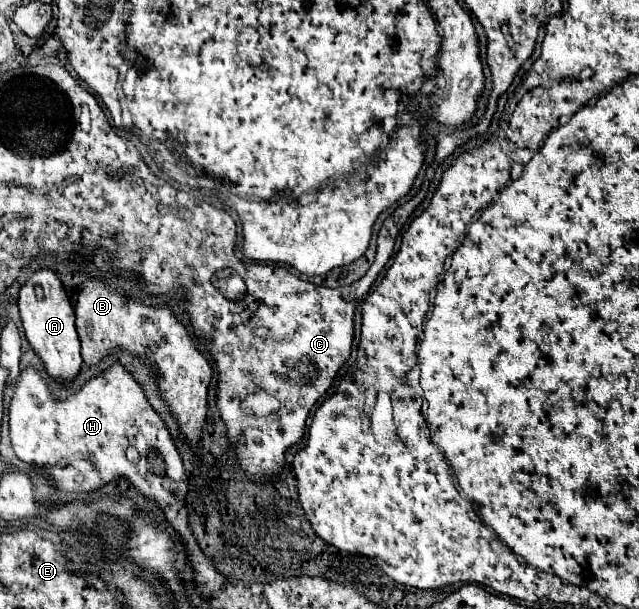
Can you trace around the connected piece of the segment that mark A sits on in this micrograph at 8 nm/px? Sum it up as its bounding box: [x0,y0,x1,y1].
[19,267,81,381]

